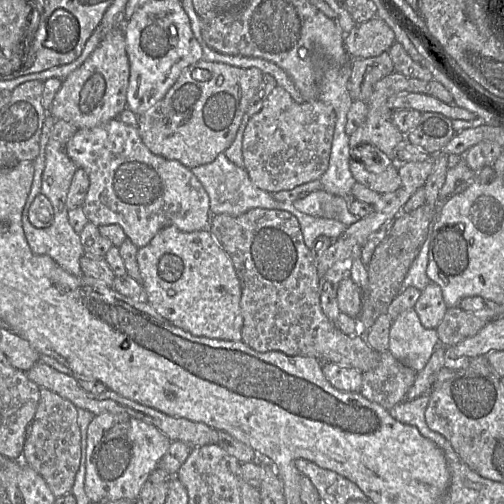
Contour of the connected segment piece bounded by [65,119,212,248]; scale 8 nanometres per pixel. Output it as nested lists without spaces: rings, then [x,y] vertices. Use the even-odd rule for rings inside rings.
[[[112,119],[93,128],[78,129],[65,150],[76,166],[88,174],[90,185],[82,210],[90,223],[96,226],[119,225],[138,248],[148,245],[159,231],[168,226],[187,233],[208,229],[212,217],[210,199],[201,182],[180,162],[153,154],[143,143],[136,126]]]

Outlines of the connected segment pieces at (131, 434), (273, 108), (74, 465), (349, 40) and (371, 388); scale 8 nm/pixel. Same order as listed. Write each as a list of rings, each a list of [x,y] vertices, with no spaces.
[[[125,413],[95,415],[87,430],[85,493],[91,503],[137,500],[171,440],[155,426]]]
[[[276,86],[261,110],[249,119],[243,133],[244,169],[253,184],[274,194],[320,180],[329,166],[335,124],[336,114],[330,105],[320,101],[298,104]]]
[[[40,388],[40,398],[32,420],[31,432],[26,437],[24,443],[22,461],[43,477],[56,498],[71,492],[76,473],[79,469],[81,460],[81,432],[77,419],[77,407],[71,401],[49,389]]]
[[[375,16],[356,24],[345,35],[344,45],[352,59],[379,56],[395,43],[395,34],[384,20]]]
[[[383,352],[378,367],[362,374],[359,393],[390,410],[405,399],[416,376],[416,371],[404,366],[389,352]]]

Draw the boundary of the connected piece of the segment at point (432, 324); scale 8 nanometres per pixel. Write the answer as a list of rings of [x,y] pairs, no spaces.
[[[430,281],[421,291],[418,301],[414,306],[422,326],[426,329],[435,329],[443,320],[448,307],[444,301],[441,287]]]

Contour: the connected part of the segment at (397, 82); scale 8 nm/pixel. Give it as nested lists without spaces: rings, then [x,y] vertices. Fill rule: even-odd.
[[[393,72],[379,80],[373,88],[372,95],[367,101],[368,114],[365,122],[349,136],[349,146],[357,148],[359,145],[373,145],[383,151],[391,159],[396,161],[396,147],[406,139],[403,134],[392,121],[392,99],[397,94],[422,93],[433,96],[447,104],[454,104],[452,94],[438,81],[423,81],[419,79],[408,78],[400,73]]]

